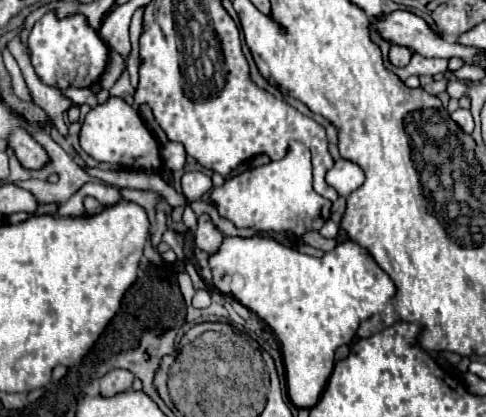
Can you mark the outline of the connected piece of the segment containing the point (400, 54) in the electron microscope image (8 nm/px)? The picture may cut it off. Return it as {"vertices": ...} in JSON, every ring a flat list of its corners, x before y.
{"vertices":[[396,44,390,46,390,62,394,66,406,66,410,62,410,56,412,56,412,50,410,48,396,46]]}

